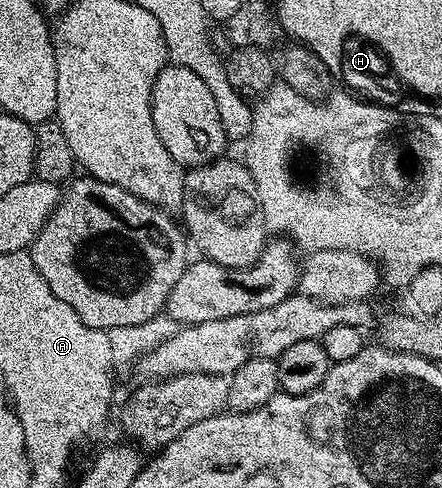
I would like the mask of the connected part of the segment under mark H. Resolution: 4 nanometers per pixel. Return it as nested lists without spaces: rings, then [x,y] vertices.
[[[350,30],[342,38],[342,46],[338,46],[338,62],[334,62],[334,67],[329,70],[331,75],[340,83],[343,82],[345,89],[359,100],[375,103],[379,106],[397,108],[403,114],[418,114],[420,108],[425,107],[426,101],[422,95],[422,90],[417,90],[402,78],[398,66],[394,66],[394,61],[390,59],[390,54],[382,47],[382,42],[374,42],[374,38],[366,38],[366,34],[358,34],[358,30]]]

